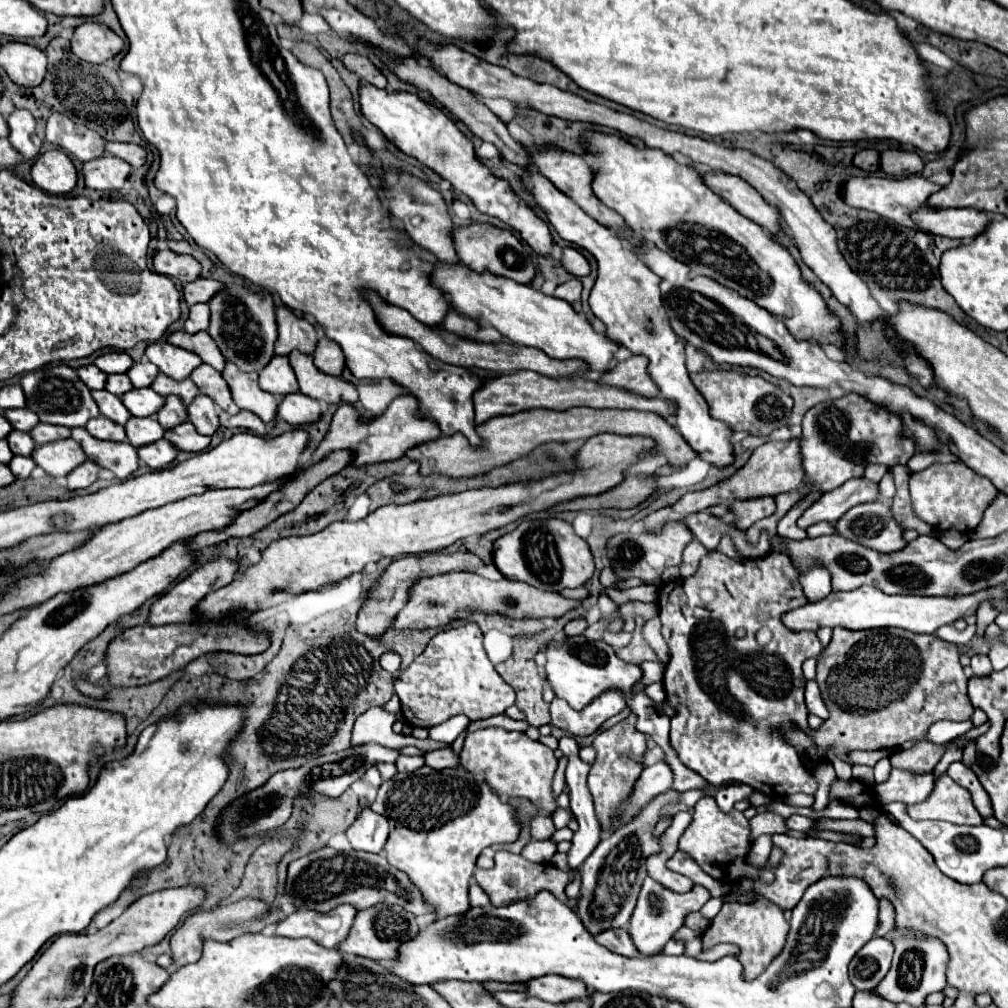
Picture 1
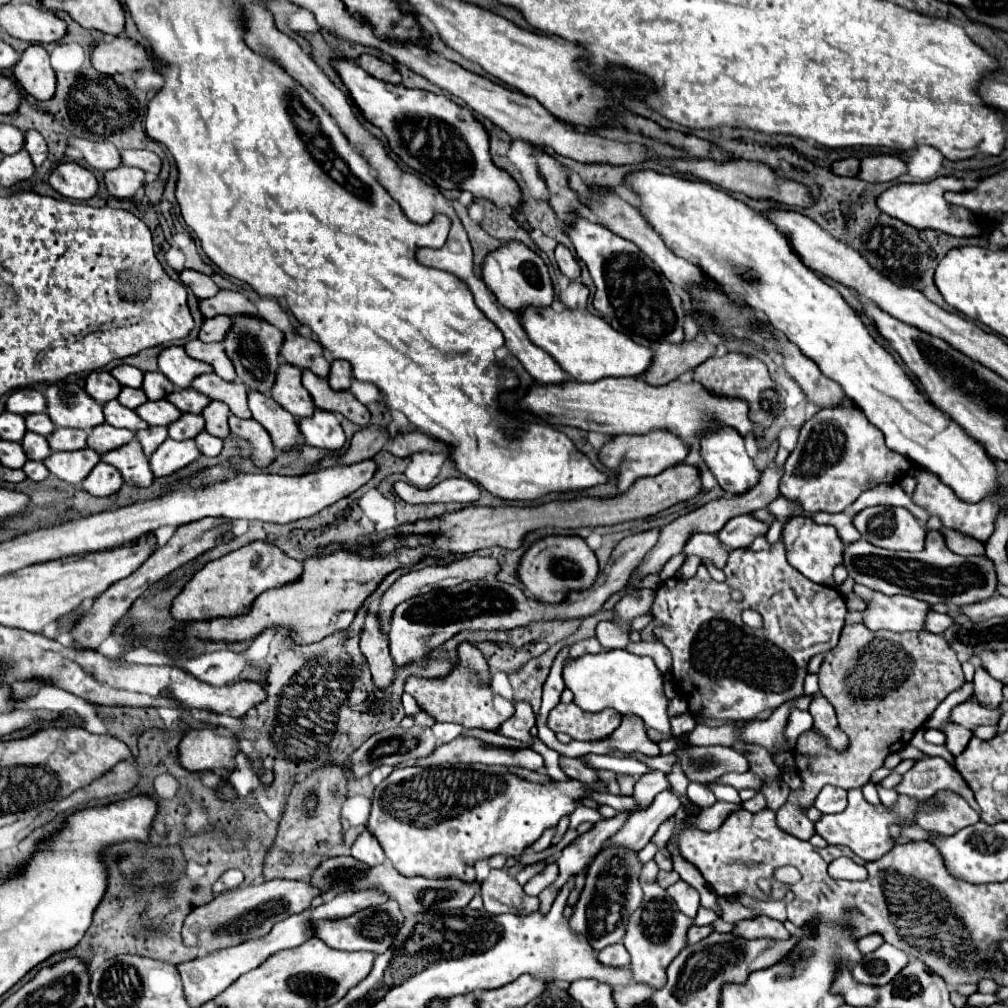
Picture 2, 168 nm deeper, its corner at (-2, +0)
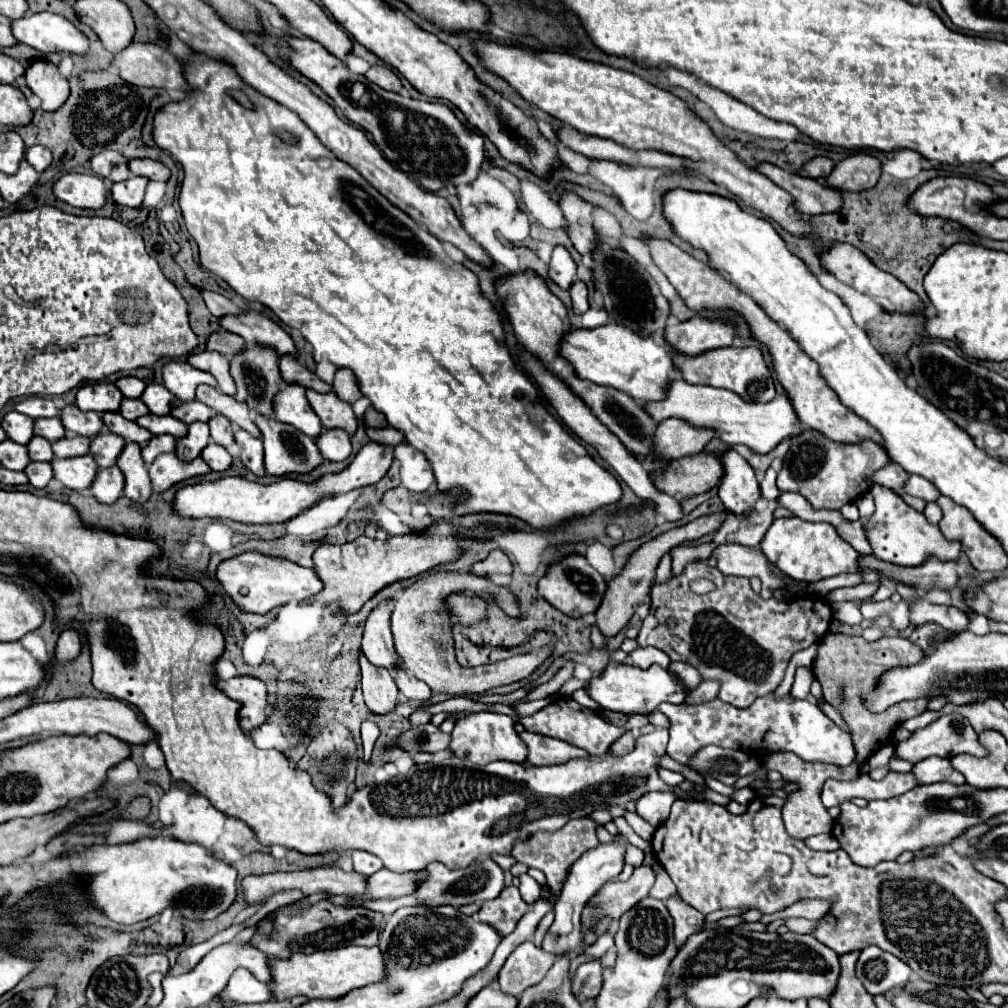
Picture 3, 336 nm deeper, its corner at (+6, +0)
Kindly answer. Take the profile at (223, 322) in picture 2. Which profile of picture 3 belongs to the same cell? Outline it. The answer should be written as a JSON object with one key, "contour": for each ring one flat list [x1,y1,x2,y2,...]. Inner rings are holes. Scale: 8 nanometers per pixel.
{"contour":[[216,331,206,341,208,351,218,351,224,355,234,355,240,349,244,349,244,345,246,345,246,341,242,341,242,337,238,337,236,333,230,333,230,331]]}

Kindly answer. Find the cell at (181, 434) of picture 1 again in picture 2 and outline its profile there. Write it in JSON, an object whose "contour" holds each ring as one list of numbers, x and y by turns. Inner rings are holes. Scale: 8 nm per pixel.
{"contour":[[202,431,202,433,196,437,196,445,198,445,198,449,200,449,204,455,208,455,208,457,218,457,220,451,222,451,222,447,224,447,224,441,218,439,218,437,212,437,212,435,206,433,206,431]]}

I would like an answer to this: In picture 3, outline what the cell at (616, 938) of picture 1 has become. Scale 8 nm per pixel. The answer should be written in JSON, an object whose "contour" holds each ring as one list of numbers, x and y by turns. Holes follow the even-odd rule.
{"contour":[[600,959,582,963,578,967,574,979,572,979,572,985,574,985,576,997,582,1003,598,996,602,986,602,965,600,965]]}

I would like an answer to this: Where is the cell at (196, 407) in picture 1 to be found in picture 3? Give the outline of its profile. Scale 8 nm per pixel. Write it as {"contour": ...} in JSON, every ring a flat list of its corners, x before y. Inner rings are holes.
{"contour":[[216,415,214,419,208,421,208,427,210,427,210,437,214,443,222,445,222,447,228,447,230,443,234,443,234,429,230,425,230,421,222,415]]}

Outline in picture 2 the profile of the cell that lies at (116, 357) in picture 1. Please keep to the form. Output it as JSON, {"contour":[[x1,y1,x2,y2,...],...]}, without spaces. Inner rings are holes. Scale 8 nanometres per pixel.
{"contour":[[120,365,120,367,112,369,112,375,124,387,134,387,134,389,140,389,142,381,144,381,144,373,140,369,136,369,136,367,130,367,130,365]]}

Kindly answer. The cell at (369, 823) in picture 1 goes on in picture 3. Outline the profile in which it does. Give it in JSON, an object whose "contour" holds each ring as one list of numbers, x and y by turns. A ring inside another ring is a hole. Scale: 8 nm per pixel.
{"contour":[[352,851,352,861,354,861,354,871,362,873,366,877,384,867,378,857,374,857,372,853,366,853,366,851]]}

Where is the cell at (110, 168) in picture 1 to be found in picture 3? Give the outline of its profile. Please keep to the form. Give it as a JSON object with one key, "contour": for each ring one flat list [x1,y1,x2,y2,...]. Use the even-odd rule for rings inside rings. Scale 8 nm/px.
{"contour":[[128,177,126,181,120,181,120,183,112,185,112,197,118,205,140,207,146,183,148,183,146,177]]}

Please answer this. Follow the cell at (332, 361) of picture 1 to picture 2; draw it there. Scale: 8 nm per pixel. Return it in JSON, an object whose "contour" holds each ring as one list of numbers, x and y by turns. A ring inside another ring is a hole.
{"contour":[[332,361,328,383,334,391,348,391,352,385,352,367,348,361]]}

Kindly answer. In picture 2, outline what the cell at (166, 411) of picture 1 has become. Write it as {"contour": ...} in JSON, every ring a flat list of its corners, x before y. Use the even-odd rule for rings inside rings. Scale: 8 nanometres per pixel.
{"contour":[[184,413,178,421,174,421,174,425,170,425,168,433,174,441,186,441,186,439,194,439,200,431,204,431,204,417,202,415,194,415,194,413]]}

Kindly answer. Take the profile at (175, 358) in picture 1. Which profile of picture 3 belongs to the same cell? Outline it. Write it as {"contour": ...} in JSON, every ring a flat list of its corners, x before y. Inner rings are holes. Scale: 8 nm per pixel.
{"contour":[[180,359,168,361,162,367,162,377,164,377,166,389,170,393,174,393,180,401,192,401,194,399,194,389,200,383,216,387,216,381,210,373,194,369,192,365,188,365,186,361,180,361]]}

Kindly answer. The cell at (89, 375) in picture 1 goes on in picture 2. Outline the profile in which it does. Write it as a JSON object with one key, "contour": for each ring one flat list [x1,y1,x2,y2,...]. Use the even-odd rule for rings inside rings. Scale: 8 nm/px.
{"contour":[[106,371,90,373,86,379,86,393,100,405,116,399,120,389,122,389,122,385,118,385,118,381,114,381,114,377]]}

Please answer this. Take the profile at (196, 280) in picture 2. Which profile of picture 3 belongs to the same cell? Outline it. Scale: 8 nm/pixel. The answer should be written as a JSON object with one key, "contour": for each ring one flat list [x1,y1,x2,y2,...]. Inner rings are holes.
{"contour":[[200,289,200,295,206,303,206,307,210,309,210,313,214,317,222,317,222,315,234,315,234,313,242,313,230,299,226,299,224,295,220,293,214,293,214,291,206,291,206,289]]}

